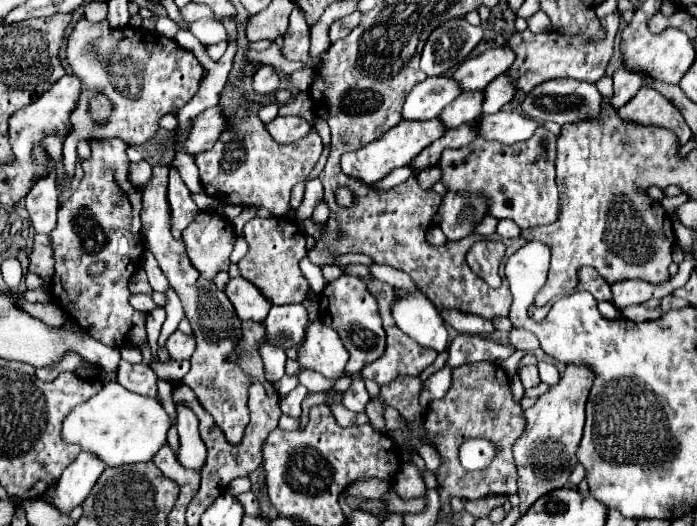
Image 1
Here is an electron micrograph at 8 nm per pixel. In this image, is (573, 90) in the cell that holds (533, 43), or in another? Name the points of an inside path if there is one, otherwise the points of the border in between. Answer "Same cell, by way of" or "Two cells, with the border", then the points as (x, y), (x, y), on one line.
Two cells, with the border (525, 93), (531, 92), (531, 89), (538, 87), (538, 84), (546, 82), (546, 80), (574, 79), (579, 81), (586, 81), (589, 83), (596, 83)

